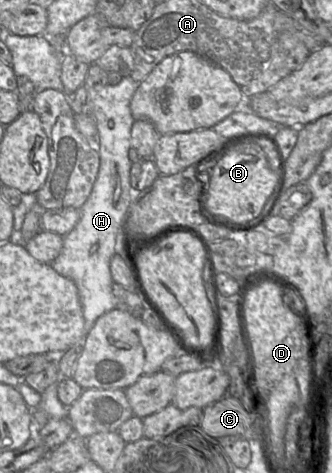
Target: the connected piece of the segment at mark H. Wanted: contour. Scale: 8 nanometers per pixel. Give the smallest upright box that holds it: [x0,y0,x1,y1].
[50,76,138,335]

